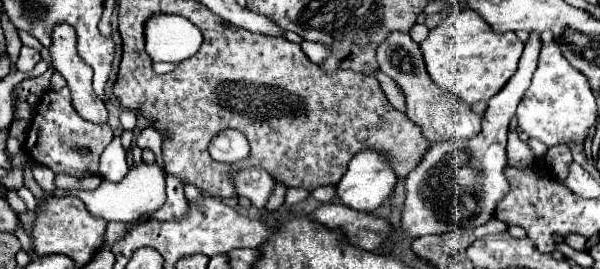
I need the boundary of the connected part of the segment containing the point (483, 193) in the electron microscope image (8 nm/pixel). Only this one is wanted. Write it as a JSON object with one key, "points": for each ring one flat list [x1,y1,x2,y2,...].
{"points":[[531,33,525,51,519,59,519,67,511,81,503,87,501,93,491,97,481,123,481,133,473,139,451,139,441,141,429,147,421,163,407,175,405,189,407,199,403,205,403,231,411,237,431,235,431,233,447,233,455,229,473,229,485,225,495,217,495,205,507,195,507,177,503,169,507,167,505,145,511,117,515,117,515,109,519,101,523,101,523,93,527,85,531,85,533,71,537,69,541,47,541,35]]}

